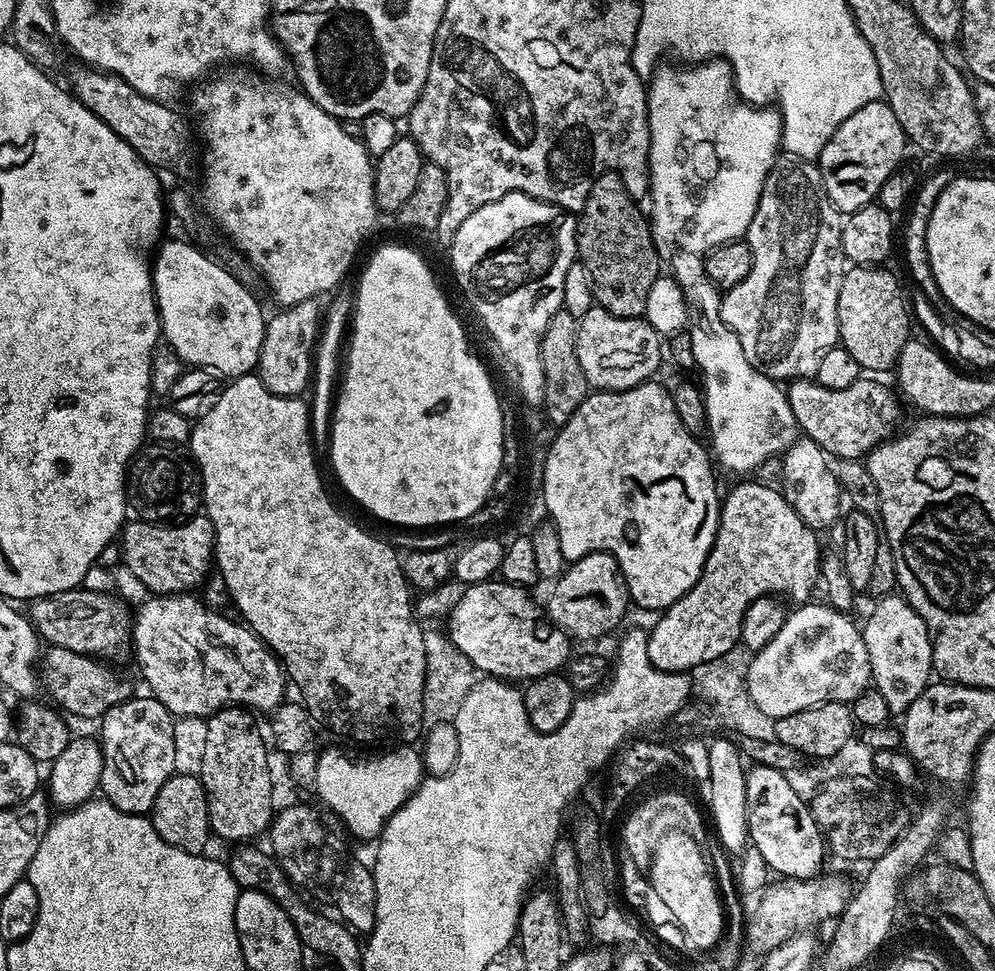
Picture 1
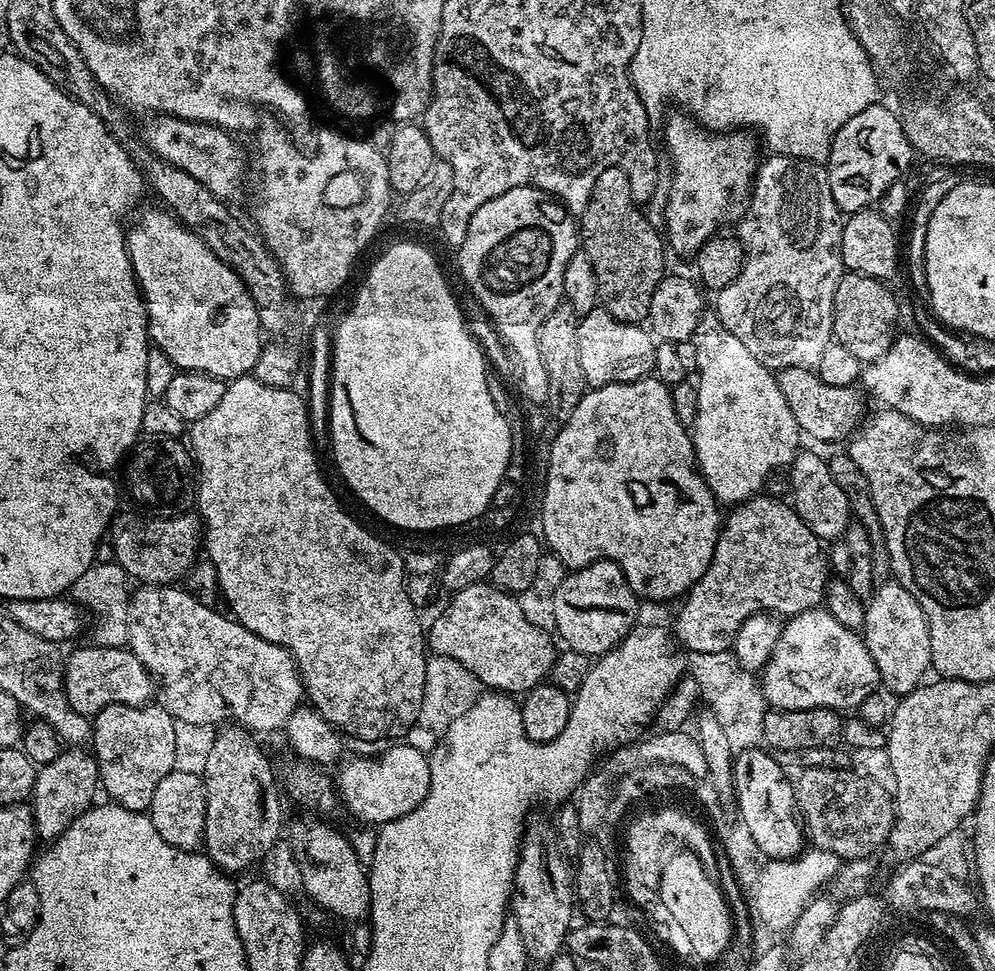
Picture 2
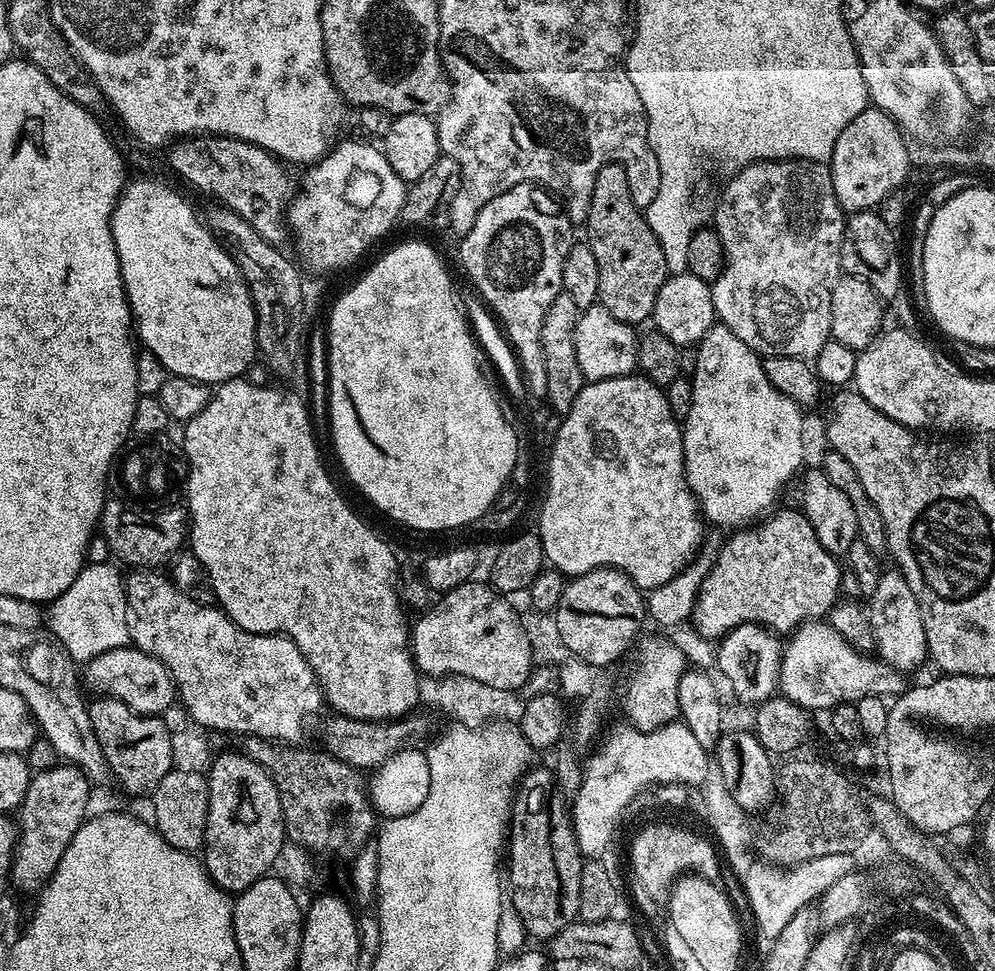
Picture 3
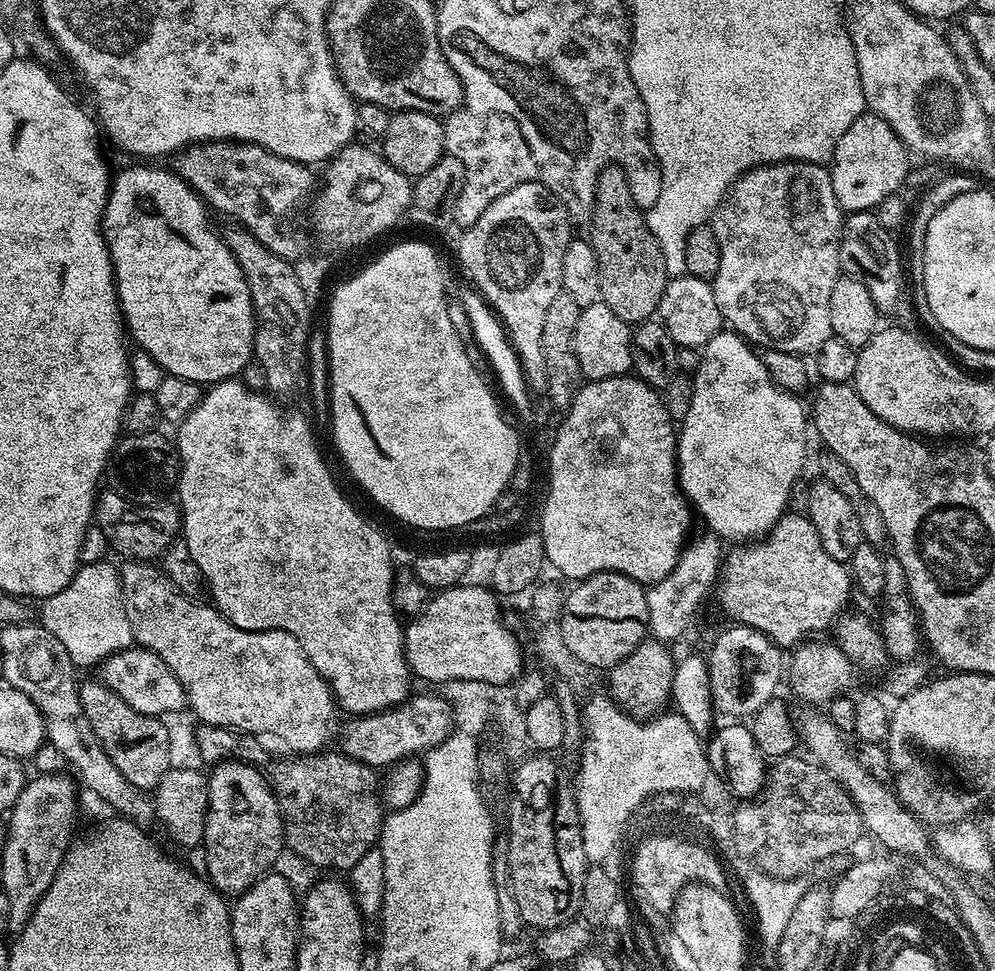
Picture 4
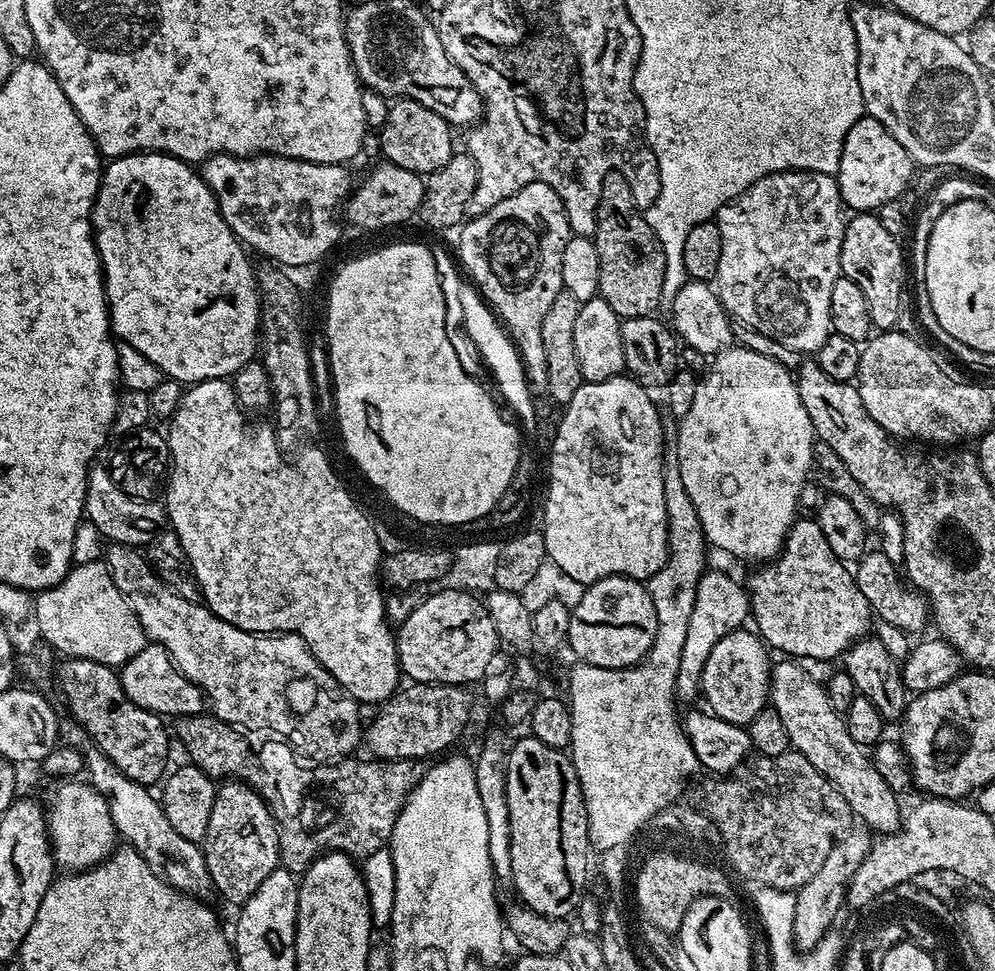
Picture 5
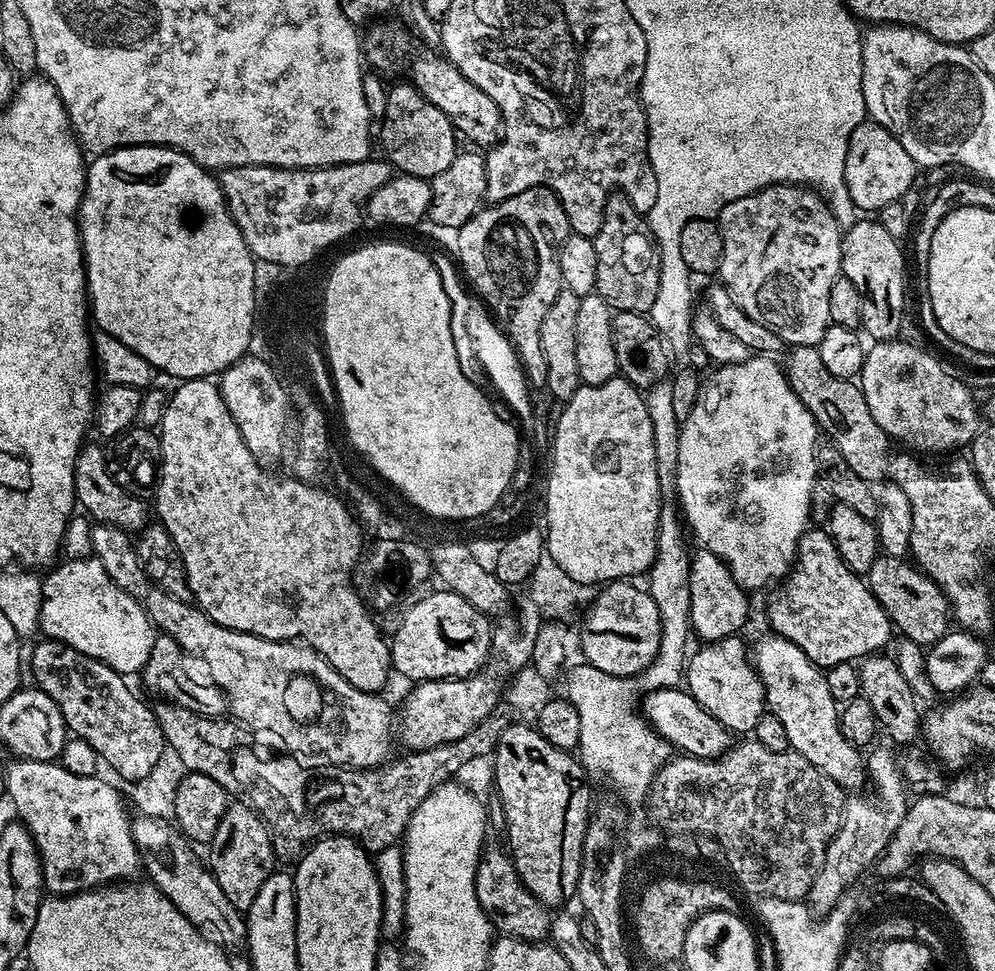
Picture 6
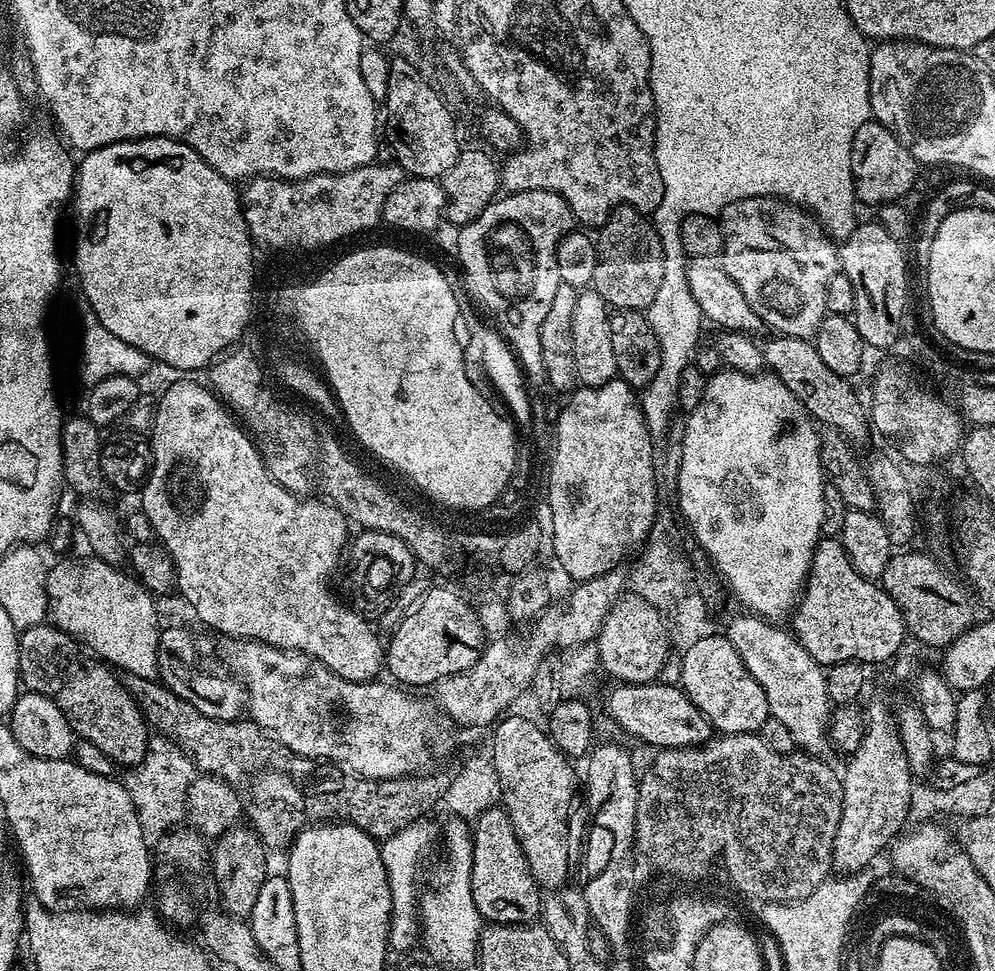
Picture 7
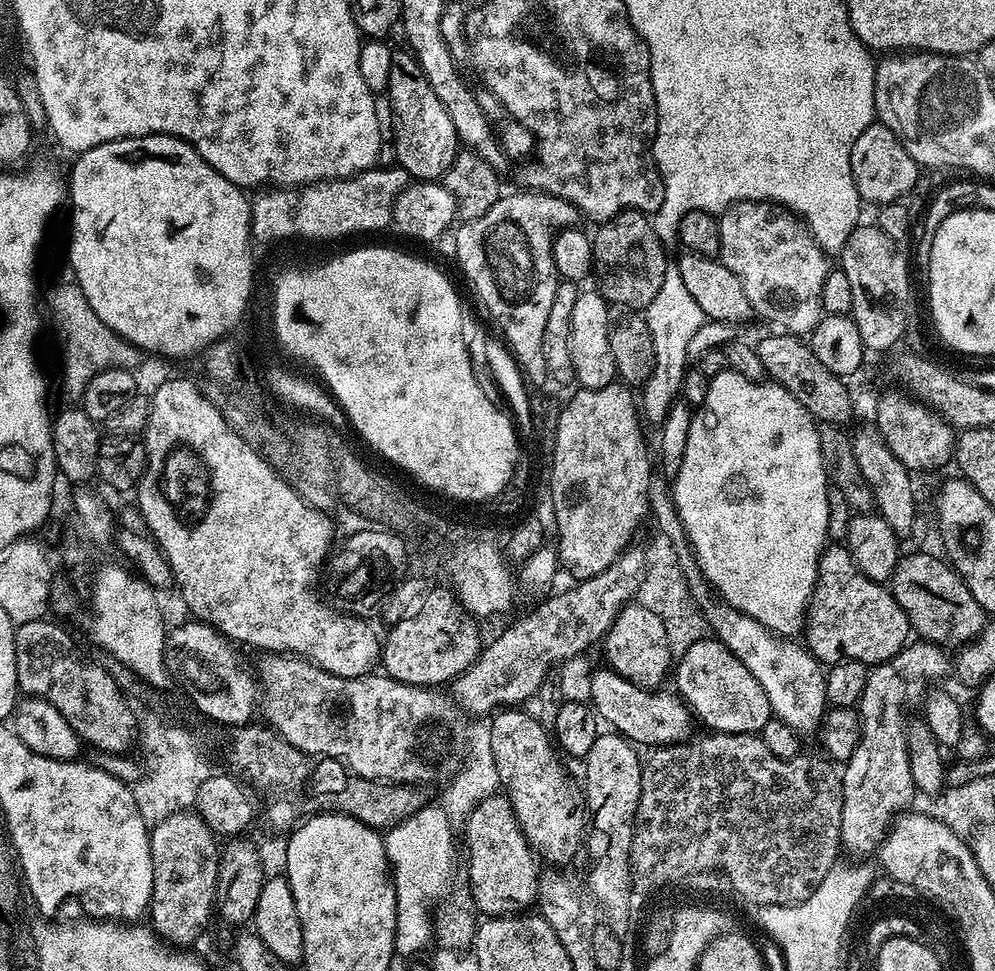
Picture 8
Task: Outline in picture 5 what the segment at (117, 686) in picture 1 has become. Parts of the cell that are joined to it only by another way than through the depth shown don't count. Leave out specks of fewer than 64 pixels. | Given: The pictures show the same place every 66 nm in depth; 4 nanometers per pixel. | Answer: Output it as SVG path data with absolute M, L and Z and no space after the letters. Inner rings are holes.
M148 642L138 654L118 668L118 675L126 698L142 706L142 710L150 710L155 716L179 718L199 716L205 711L204 691L178 671L176 663L160 644Z

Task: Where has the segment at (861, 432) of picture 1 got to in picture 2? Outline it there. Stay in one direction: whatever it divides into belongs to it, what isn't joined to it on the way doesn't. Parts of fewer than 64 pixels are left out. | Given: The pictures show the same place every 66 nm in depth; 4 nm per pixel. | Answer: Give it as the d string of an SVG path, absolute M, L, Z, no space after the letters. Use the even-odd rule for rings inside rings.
M802 366L781 368L775 373L775 377L778 390L782 390L782 398L786 398L786 406L790 406L790 414L794 414L794 422L798 422L805 437L813 436L816 440L844 442L855 433L865 419L866 396L859 387L826 386L826 382L818 378L815 370Z

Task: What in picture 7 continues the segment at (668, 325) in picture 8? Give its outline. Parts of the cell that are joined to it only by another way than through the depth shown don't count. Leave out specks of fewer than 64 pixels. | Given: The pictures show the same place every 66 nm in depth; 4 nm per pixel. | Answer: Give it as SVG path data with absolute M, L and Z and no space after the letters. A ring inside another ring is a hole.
M665 263L662 286L658 286L658 294L654 294L654 302L646 309L646 317L661 348L661 368L655 374L653 381L639 393L638 399L652 443L660 446L667 441L668 431L674 423L672 407L675 409L678 404L676 395L682 370L693 359L701 343L702 317L698 310L698 302L694 302L694 294L690 294L688 273L683 263L681 265Z

